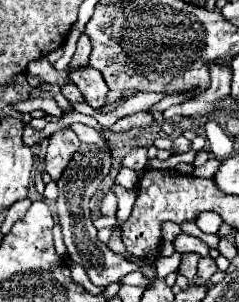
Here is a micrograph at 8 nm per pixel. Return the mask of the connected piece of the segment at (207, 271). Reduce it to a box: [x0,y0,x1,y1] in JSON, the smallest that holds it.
[198,257,218,281]

